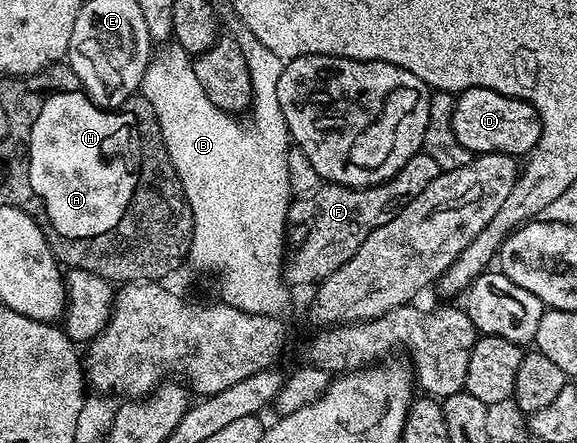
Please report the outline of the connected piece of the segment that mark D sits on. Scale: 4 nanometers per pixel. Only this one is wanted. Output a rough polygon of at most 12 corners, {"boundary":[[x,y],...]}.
{"boundary":[[490,88],[456,94],[454,136],[477,154],[527,156],[538,112]]}

